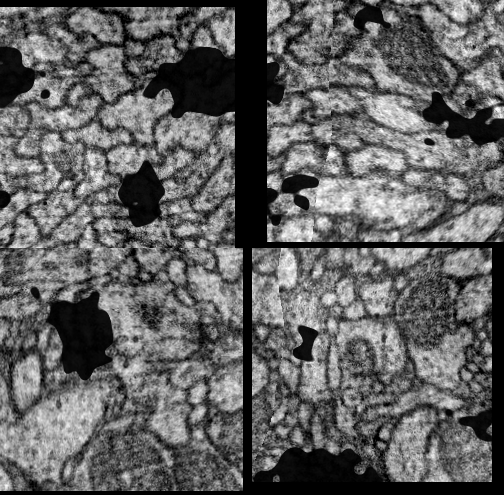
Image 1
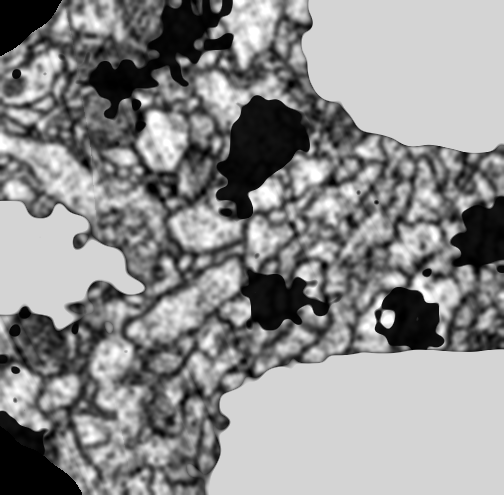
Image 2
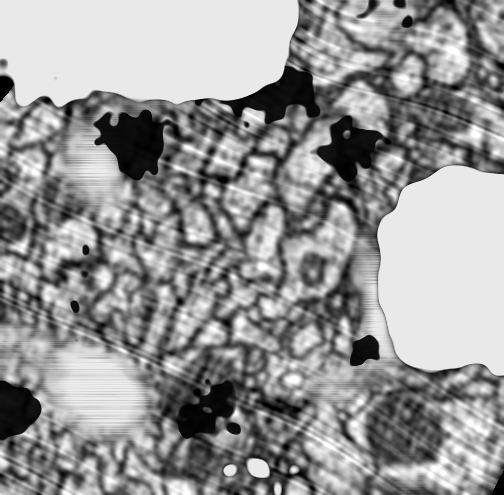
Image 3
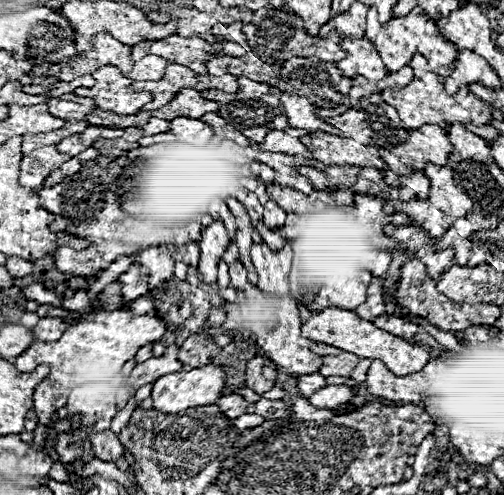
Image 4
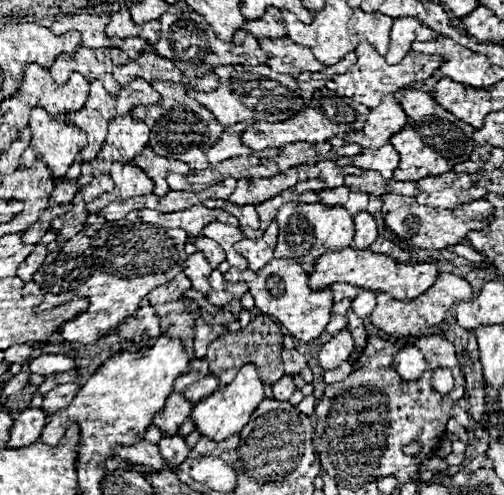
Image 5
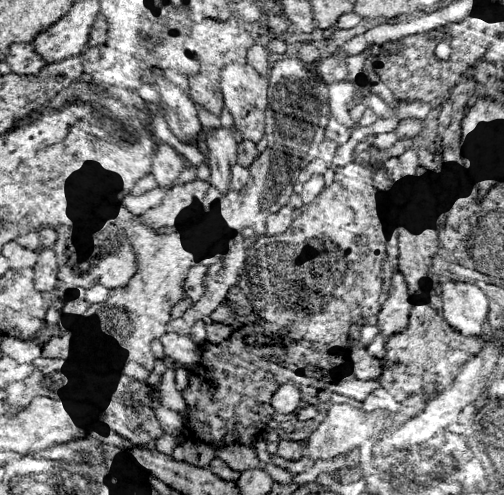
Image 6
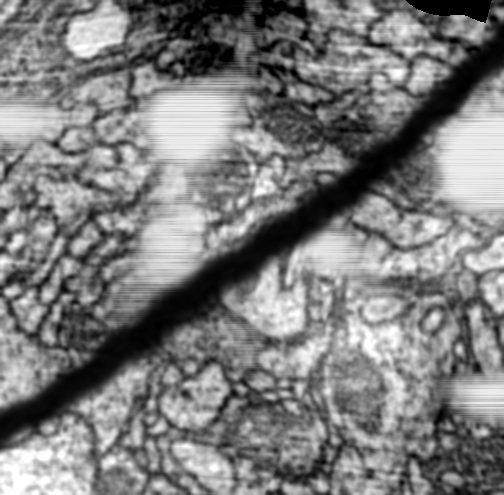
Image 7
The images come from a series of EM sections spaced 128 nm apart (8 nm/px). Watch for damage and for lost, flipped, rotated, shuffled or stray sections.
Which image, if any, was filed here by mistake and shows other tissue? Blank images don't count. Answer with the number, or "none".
6

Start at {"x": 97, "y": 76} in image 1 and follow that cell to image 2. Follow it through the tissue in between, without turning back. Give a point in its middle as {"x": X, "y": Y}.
{"x": 492, "y": 290}

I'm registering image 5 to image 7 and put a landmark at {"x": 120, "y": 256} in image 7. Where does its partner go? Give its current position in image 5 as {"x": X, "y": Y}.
{"x": 101, "y": 204}

